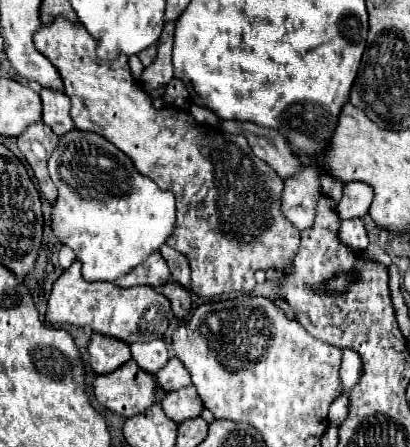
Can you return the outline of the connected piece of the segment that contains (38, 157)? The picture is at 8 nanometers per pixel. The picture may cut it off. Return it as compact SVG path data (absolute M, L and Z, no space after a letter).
M43 121L29 125L29 129L25 129L25 133L21 133L21 137L17 137L19 151L23 153L25 161L31 165L33 175L39 183L37 189L49 203L55 201L57 189L49 187L53 181L49 179L49 173L47 173L47 161L49 161L53 149L57 147L57 141L59 141L59 137Z

